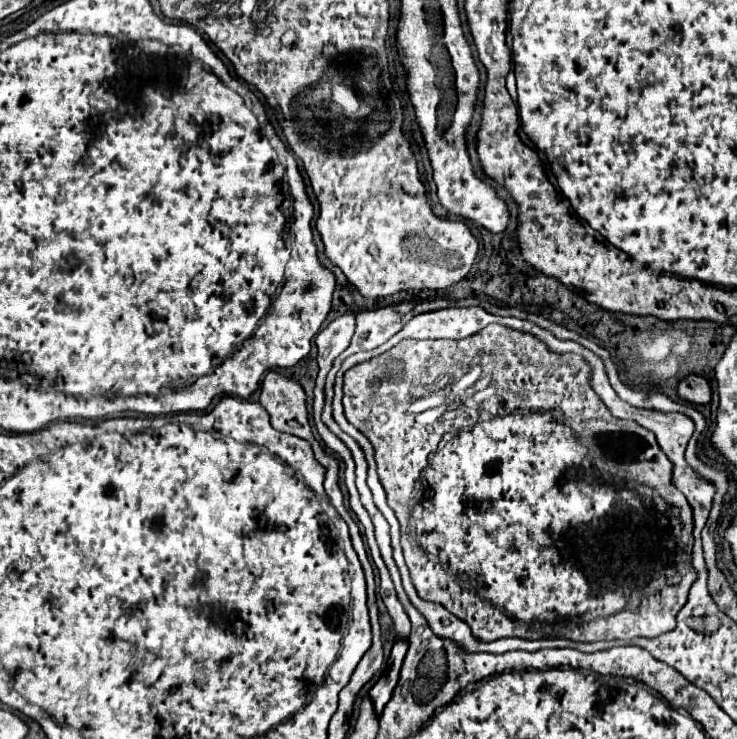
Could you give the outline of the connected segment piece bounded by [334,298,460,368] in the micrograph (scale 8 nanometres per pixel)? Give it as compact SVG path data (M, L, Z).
M438 298L438 300L424 300L424 302L402 302L402 304L392 304L392 306L384 306L378 310L370 310L370 312L360 312L356 316L356 332L352 336L352 342L334 360L334 366L340 368L344 358L350 354L356 354L360 350L372 350L384 344L398 330L402 330L402 326L416 314L444 308L444 306L458 306L458 304L460 300L454 302L450 298L442 298L442 300Z

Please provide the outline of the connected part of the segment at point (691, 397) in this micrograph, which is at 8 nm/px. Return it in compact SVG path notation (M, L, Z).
M690 374L678 384L678 396L690 404L708 404L712 398L710 382L704 376Z

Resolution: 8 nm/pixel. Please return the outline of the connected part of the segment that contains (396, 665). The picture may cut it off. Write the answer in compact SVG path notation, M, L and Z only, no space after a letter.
M398 640L392 648L392 654L390 654L390 660L388 660L388 668L384 670L382 678L372 686L370 690L370 698L372 698L372 704L374 704L374 712L376 716L382 714L386 702L390 700L392 696L392 690L398 682L398 674L400 674L400 666L402 666L402 660L406 656L406 650L408 650L408 642L402 642Z

